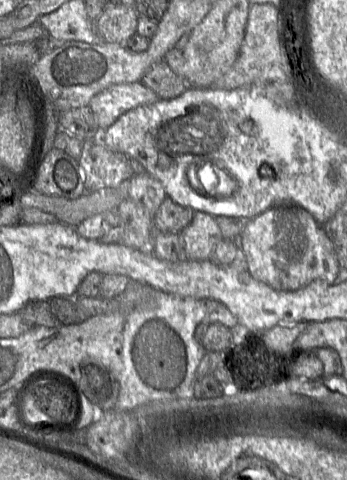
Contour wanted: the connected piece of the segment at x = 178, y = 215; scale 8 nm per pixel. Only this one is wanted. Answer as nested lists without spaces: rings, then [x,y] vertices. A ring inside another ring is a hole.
[[[166,197],[153,217],[155,231],[179,234],[191,222],[194,211]]]

